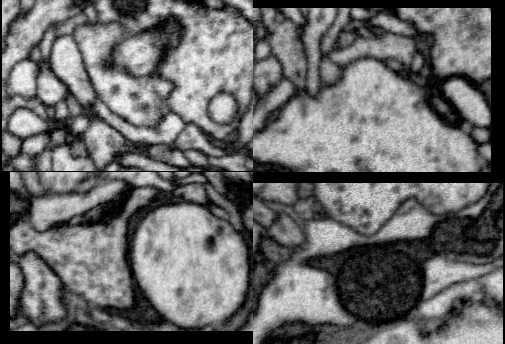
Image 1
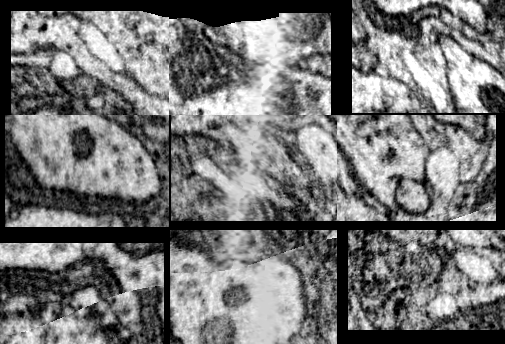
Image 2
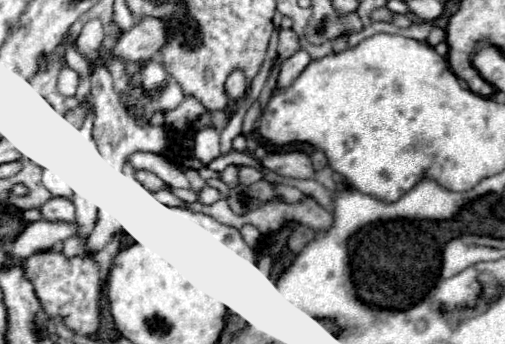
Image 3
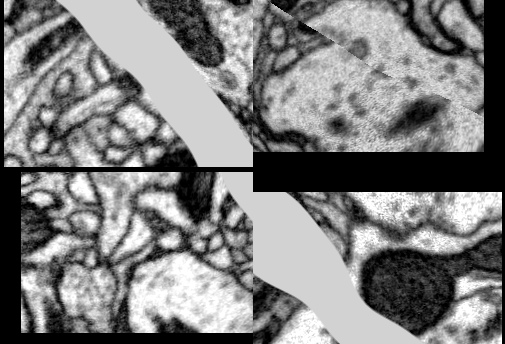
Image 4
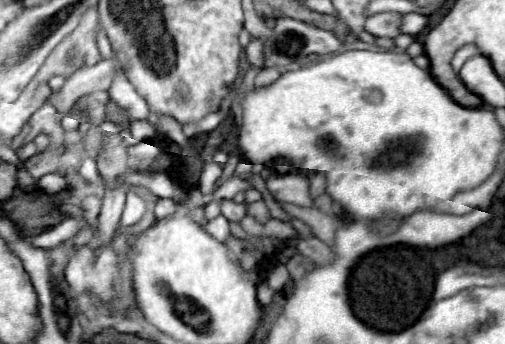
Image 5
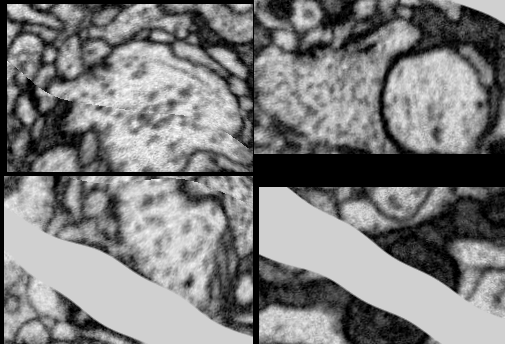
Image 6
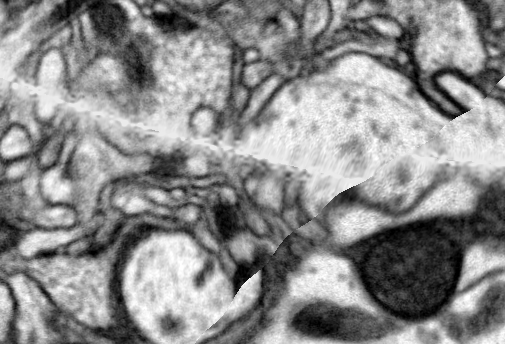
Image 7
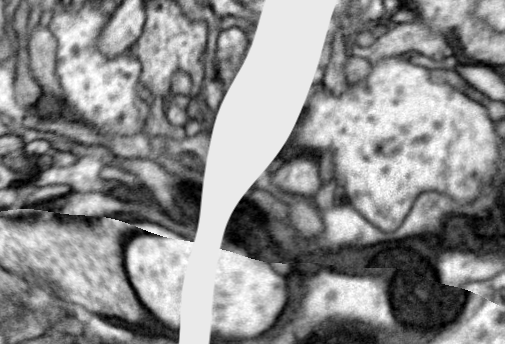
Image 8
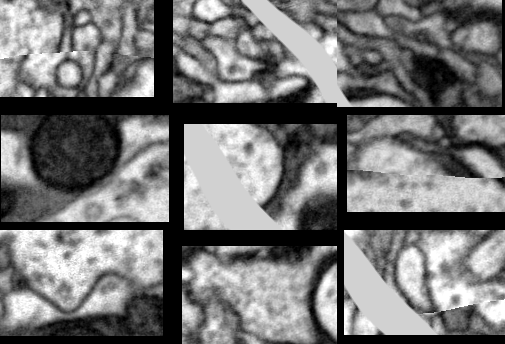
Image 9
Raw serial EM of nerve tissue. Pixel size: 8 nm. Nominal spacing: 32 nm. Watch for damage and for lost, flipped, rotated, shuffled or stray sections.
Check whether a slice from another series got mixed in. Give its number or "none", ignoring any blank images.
2

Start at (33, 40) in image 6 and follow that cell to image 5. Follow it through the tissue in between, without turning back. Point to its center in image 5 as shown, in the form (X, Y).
(255, 48)

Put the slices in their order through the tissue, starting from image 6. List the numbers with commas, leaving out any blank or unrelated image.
6, 8, 9, 1, 7, 3, 4, 5

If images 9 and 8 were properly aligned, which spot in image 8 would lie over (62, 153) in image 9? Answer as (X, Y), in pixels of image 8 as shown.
(416, 298)

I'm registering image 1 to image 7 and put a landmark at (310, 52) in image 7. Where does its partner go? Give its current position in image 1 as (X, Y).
(316, 54)

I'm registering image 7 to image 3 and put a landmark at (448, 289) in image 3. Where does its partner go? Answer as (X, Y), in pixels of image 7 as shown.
(460, 304)

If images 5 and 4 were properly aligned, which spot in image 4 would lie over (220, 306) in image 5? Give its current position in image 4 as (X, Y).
(210, 326)

